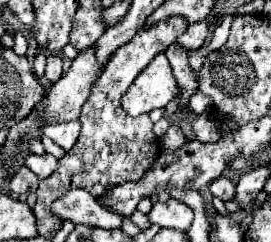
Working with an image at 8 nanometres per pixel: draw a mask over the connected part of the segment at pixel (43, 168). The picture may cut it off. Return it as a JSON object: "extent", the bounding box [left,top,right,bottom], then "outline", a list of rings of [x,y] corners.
{"extent":[24,153,58,179],"outline":[[[44,153],[44,155],[28,155],[26,161],[24,161],[26,167],[30,167],[40,179],[46,179],[54,173],[54,169],[58,167],[58,159]]]}

